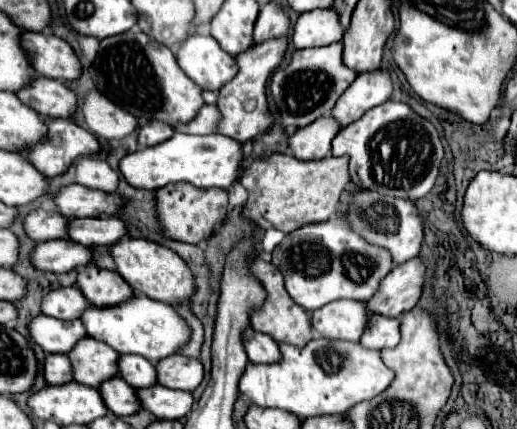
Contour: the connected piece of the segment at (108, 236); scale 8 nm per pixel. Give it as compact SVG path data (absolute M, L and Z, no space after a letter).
M73 218L69 220L69 238L83 246L115 244L129 234L127 224L117 218Z

